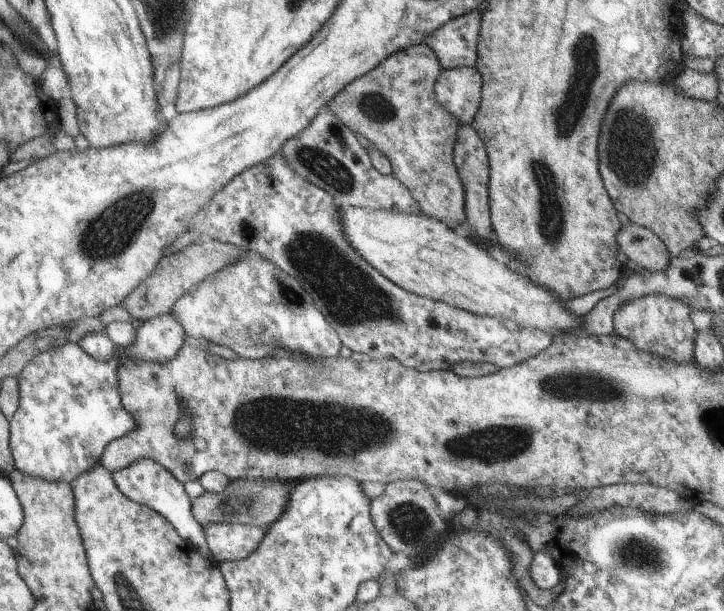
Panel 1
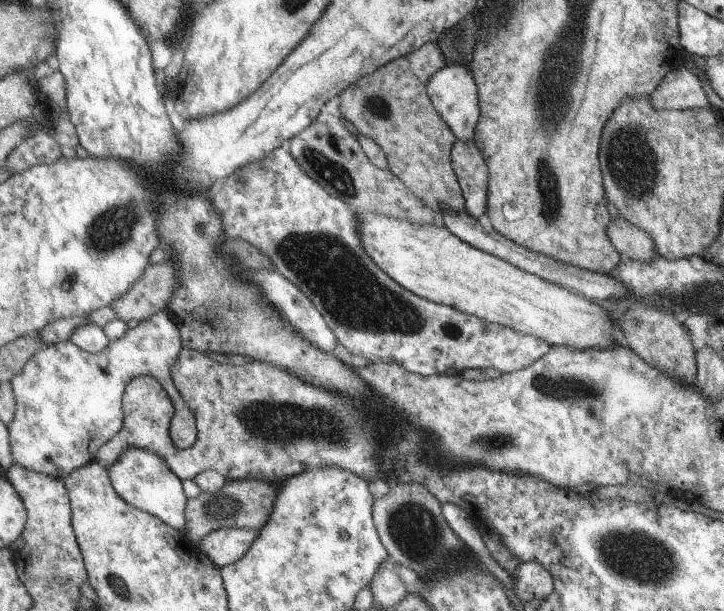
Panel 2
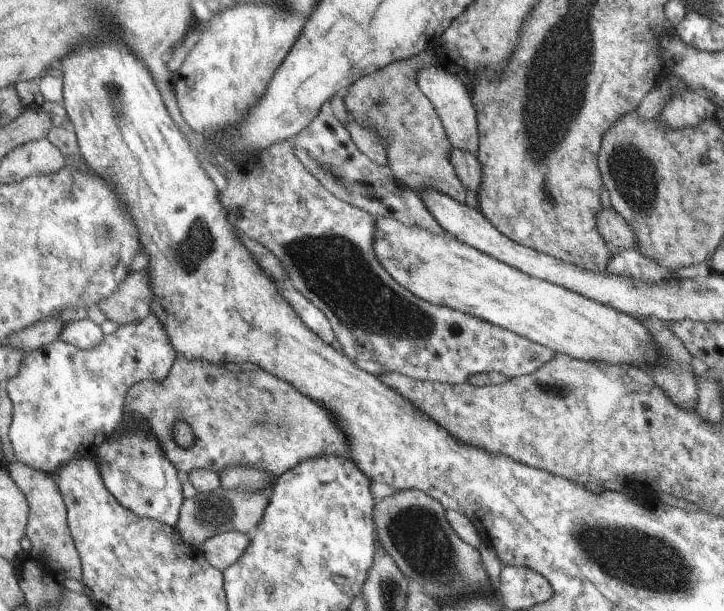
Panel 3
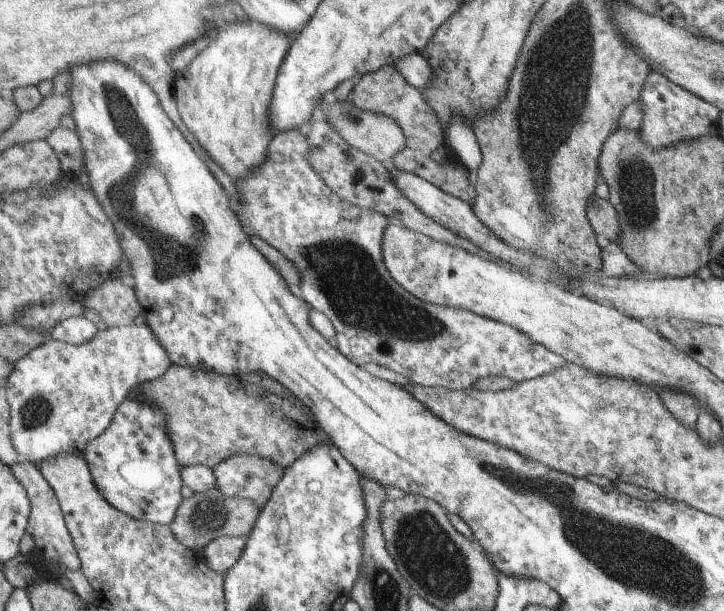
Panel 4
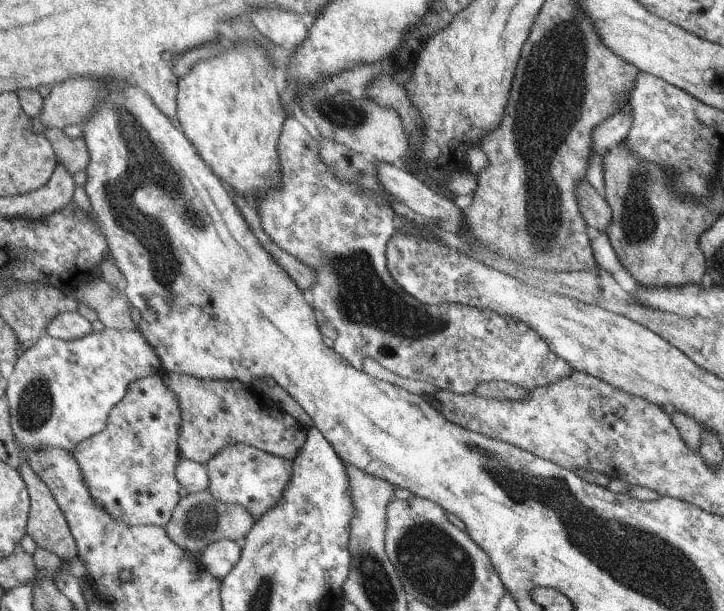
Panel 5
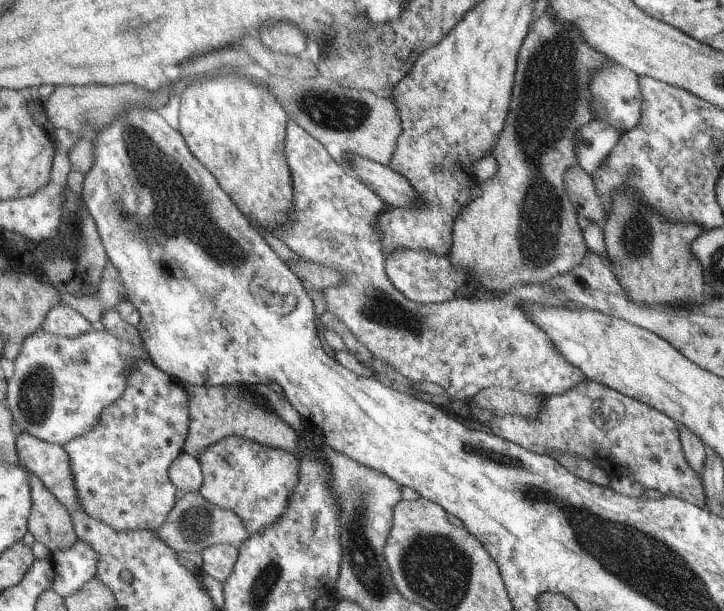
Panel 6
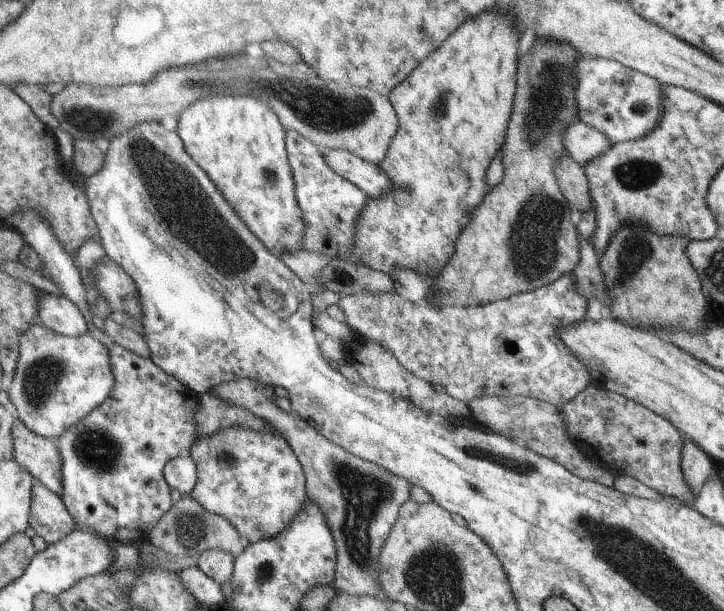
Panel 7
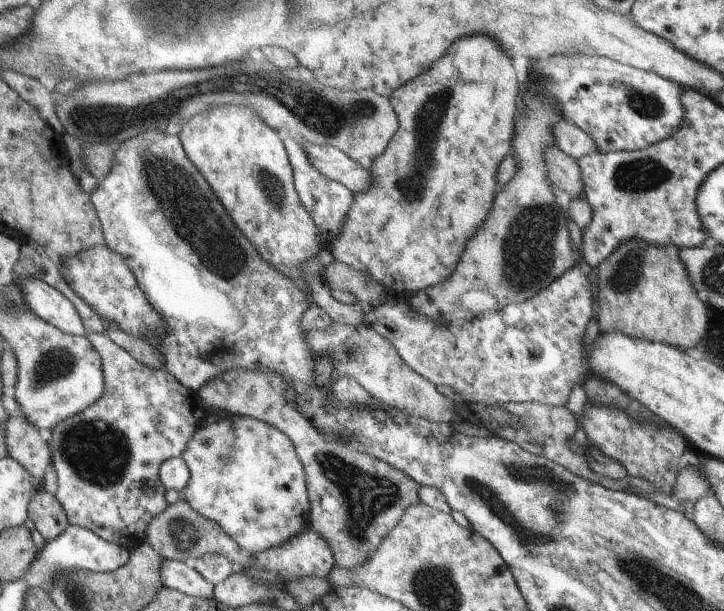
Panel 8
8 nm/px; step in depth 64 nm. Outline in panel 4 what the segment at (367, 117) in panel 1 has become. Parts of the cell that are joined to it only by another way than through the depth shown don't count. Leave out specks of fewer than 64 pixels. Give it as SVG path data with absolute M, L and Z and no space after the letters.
M389 66L373 71L373 74L365 74L355 82L348 98L358 108L391 116L391 120L395 120L395 124L401 128L405 142L395 149L394 158L389 165L395 166L399 172L418 176L441 192L470 204L474 195L473 180L465 175L461 166L441 160L439 154L444 149L442 124L439 124L438 116L435 116L430 104L423 100L419 89L407 84L402 73Z

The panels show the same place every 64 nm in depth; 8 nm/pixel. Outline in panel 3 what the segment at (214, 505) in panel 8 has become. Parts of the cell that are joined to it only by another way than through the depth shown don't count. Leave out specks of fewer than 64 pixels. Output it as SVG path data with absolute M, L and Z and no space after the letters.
M231 466L225 472L217 474L219 476L219 486L231 492L263 492L270 490L274 484L274 477L267 472L261 472L259 468L249 468L249 466Z

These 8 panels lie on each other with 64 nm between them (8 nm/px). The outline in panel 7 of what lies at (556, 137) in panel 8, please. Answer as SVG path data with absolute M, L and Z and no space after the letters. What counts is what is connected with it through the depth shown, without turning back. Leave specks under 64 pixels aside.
M579 122L567 124L562 141L565 152L581 167L610 147L609 140L599 130Z

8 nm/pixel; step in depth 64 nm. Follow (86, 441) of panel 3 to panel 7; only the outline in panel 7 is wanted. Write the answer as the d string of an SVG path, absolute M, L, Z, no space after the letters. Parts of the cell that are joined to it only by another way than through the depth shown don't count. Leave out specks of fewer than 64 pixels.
M38 321L27 332L21 334L19 348L17 372L10 382L11 387L7 393L16 417L23 420L27 428L31 428L35 434L59 439L69 428L73 428L76 423L91 415L91 412L99 408L101 402L105 402L111 396L113 374L109 370L107 347L99 342L99 337L93 336L90 332L81 336L67 336L47 328Z

